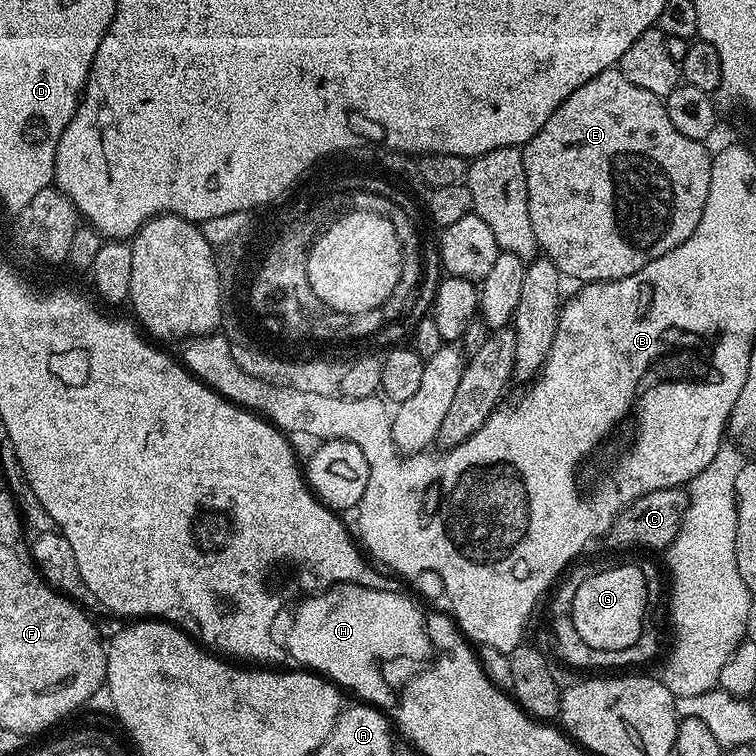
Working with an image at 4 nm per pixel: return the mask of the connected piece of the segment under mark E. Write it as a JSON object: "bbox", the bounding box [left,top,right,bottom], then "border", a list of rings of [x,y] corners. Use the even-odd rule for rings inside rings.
{"bbox":[523,67,712,282],"border":[[[619,67],[607,68],[602,74],[590,78],[550,118],[546,118],[546,126],[534,134],[528,143],[523,145],[524,169],[526,170],[526,190],[530,202],[530,222],[534,226],[534,234],[539,251],[560,271],[561,277],[579,282],[603,282],[606,280],[621,280],[654,262],[654,258],[662,258],[670,250],[682,246],[690,234],[698,226],[702,214],[706,210],[706,194],[710,194],[710,170],[712,169],[711,151],[707,152],[705,141],[691,140],[678,130],[670,122],[670,114],[666,114],[666,106],[661,97],[650,94],[650,90],[642,90],[642,86],[634,86],[622,75]]]}

